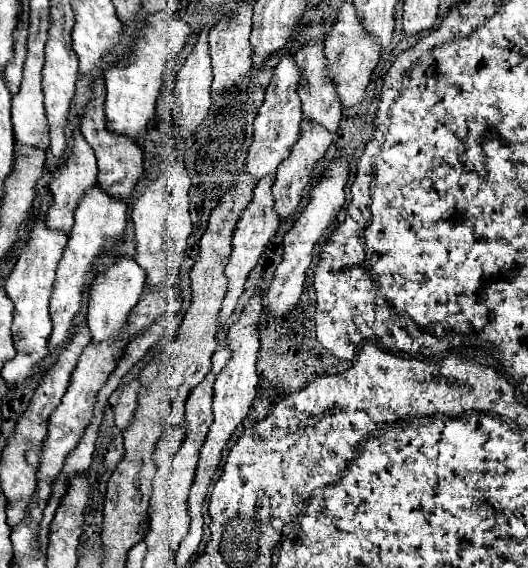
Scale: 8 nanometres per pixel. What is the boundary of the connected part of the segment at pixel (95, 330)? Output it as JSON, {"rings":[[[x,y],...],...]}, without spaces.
{"rings":[[[126,257],[116,259],[116,263],[106,267],[104,273],[98,273],[98,277],[92,283],[90,303],[88,303],[88,329],[94,345],[110,339],[122,339],[122,331],[126,327],[128,315],[142,297],[144,281],[146,281],[146,273],[138,267],[134,259],[126,259]]]}

